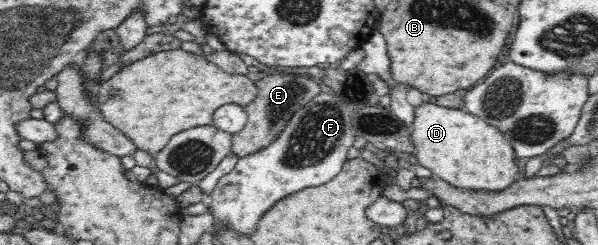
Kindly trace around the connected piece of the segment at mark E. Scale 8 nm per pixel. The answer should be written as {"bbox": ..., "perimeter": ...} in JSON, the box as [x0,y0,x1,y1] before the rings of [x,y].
{"bbox":[231,73,322,158],"perimeter":[[[275,73],[266,75],[254,83],[258,88],[258,93],[256,93],[254,101],[243,107],[248,114],[246,125],[238,133],[231,134],[231,151],[239,158],[246,157],[262,147],[268,147],[280,135],[280,131],[284,129],[288,119],[300,107],[320,95],[322,89],[317,79],[309,79],[300,74]]]}

